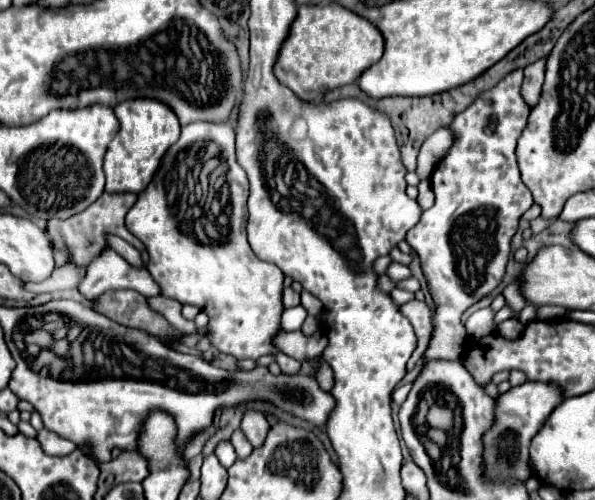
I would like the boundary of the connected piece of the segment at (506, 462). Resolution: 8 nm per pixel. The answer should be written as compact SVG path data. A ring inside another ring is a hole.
M525 382L521 386L511 388L509 392L501 394L497 398L497 410L495 410L495 424L485 434L485 476L491 480L515 476L519 480L529 478L529 442L539 432L539 426L543 426L545 418L563 402L563 394L559 394L559 386L551 386L545 382Z

